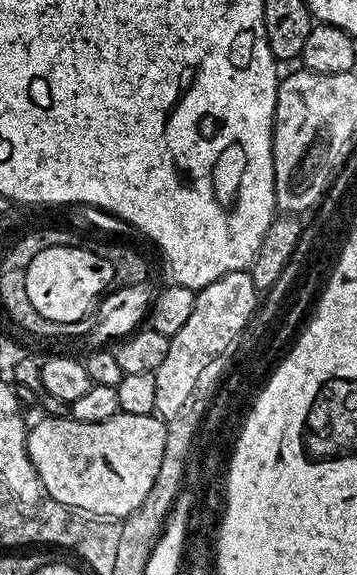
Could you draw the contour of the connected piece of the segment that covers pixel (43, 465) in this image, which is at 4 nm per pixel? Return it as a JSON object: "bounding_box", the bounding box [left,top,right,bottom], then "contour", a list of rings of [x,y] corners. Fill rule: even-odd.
{"bounding_box":[26,411,166,519],"contour":[[[119,411],[112,415],[112,419],[104,419],[104,423],[84,423],[71,416],[43,416],[41,420],[29,426],[26,446],[32,467],[36,467],[36,475],[49,500],[115,519],[127,517],[140,507],[152,488],[160,471],[160,458],[164,456],[166,421],[163,418],[157,415],[128,415]]]}

